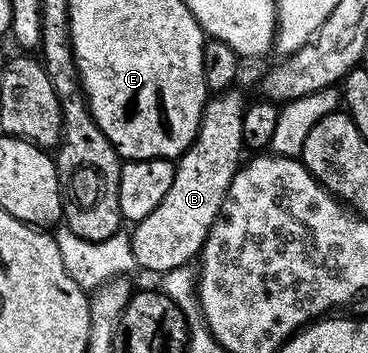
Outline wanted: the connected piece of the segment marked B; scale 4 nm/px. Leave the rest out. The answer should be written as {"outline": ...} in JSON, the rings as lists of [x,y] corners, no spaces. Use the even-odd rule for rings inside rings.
{"outline":[[[236,90],[225,91],[209,99],[204,108],[203,120],[199,132],[190,149],[177,161],[174,182],[157,208],[138,222],[131,231],[131,246],[136,265],[139,269],[165,274],[176,267],[189,265],[202,251],[205,240],[220,214],[222,200],[225,198],[230,180],[236,174],[244,153],[241,128],[244,103]]]}

